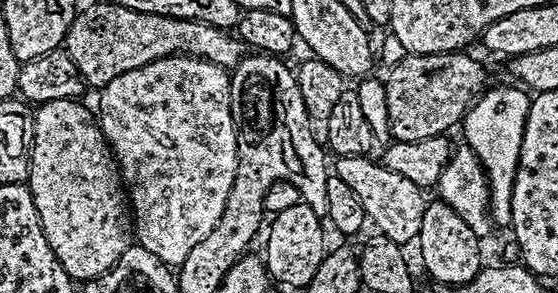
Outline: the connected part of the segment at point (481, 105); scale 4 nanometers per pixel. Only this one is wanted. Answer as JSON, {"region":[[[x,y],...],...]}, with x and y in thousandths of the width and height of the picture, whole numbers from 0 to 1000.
{"region":[[[875,297],[846,355],[844,372],[837,379],[826,413],[830,464],[837,474],[832,478],[835,502],[851,515],[873,587],[873,618],[880,631],[882,747],[892,768],[898,761],[901,771],[914,768],[916,758],[919,635],[923,631],[923,597],[930,577],[930,529],[934,526],[941,416],[953,345],[953,331],[935,297],[921,297]]]}

